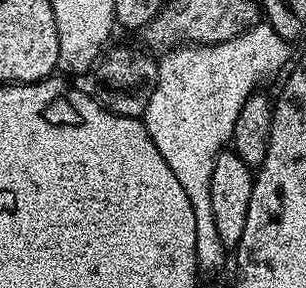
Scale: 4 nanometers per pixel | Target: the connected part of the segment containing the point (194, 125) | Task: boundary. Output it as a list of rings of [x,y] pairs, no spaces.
[[[262,21],[231,41],[181,45],[160,56],[157,84],[145,110],[143,122],[151,141],[155,141],[155,149],[163,153],[163,161],[167,161],[167,166],[171,168],[171,173],[175,173],[179,185],[183,185],[187,201],[191,201],[191,210],[195,212],[195,257],[202,272],[219,270],[227,255],[223,241],[219,241],[219,232],[215,230],[215,216],[211,210],[211,169],[215,169],[215,157],[232,140],[235,121],[239,121],[239,109],[243,109],[243,105],[258,90],[257,83],[271,78],[276,71],[286,70],[290,62],[289,47],[290,40],[279,37],[275,29]]]

